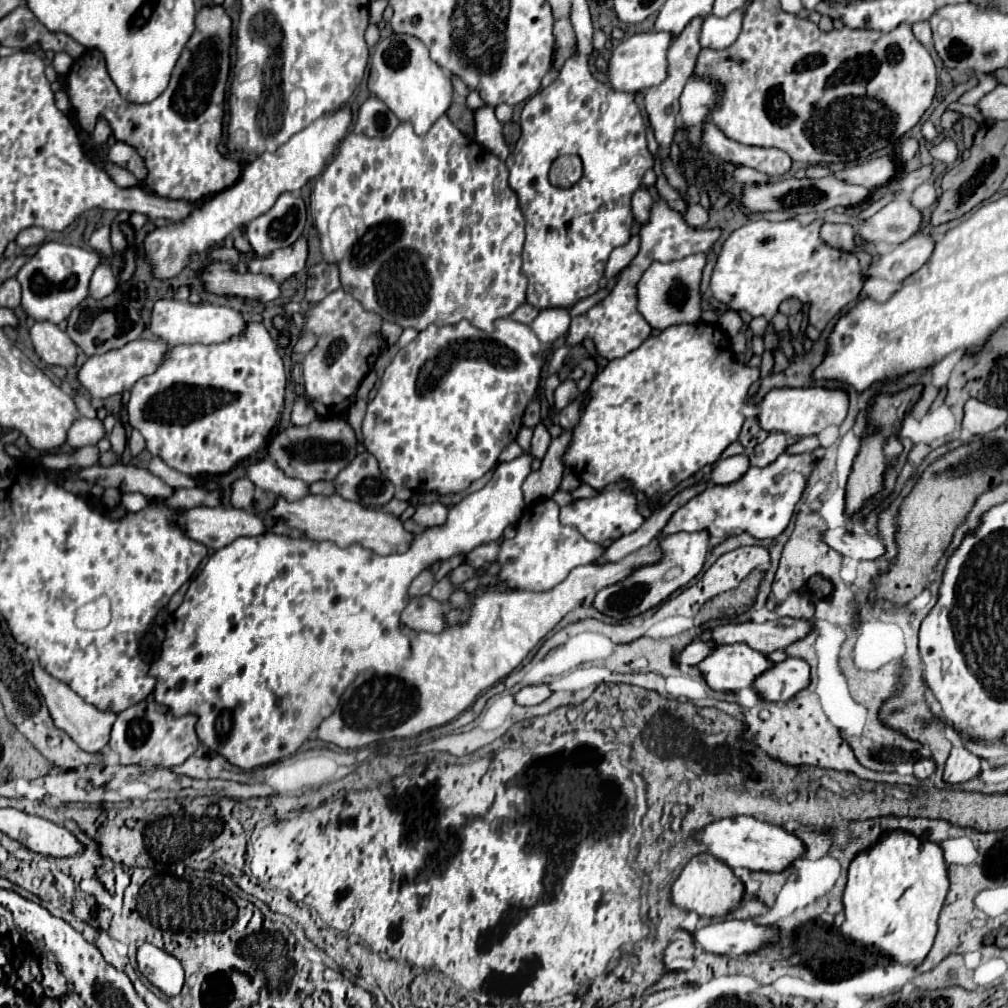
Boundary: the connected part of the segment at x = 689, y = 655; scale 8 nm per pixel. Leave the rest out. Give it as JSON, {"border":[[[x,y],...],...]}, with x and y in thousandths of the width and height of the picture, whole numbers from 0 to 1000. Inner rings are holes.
{"border":[[[688,636],[684,640],[680,640],[680,644],[676,644],[672,648],[672,658],[676,660],[691,660],[695,654],[699,654],[699,650],[703,650],[703,646],[709,642],[709,638],[699,638],[699,636]]]}

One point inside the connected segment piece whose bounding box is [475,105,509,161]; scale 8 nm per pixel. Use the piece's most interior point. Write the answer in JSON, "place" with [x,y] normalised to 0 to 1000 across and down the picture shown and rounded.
{"place":[483,128]}

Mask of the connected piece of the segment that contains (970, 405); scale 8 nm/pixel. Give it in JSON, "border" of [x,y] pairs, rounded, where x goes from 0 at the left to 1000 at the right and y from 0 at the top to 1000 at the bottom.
{"border":[[[961,396],[957,400],[957,414],[955,414],[955,426],[959,426],[965,432],[975,432],[981,428],[987,428],[991,422],[995,422],[999,416],[999,406],[981,402],[971,396]]]}

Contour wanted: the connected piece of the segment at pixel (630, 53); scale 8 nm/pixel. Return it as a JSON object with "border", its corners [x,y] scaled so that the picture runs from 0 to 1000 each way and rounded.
{"border":[[[652,31],[644,33],[632,33],[626,35],[624,39],[616,41],[604,59],[604,68],[602,68],[602,78],[604,86],[610,90],[622,90],[622,92],[634,92],[636,88],[650,86],[660,78],[660,66],[662,66],[662,49],[666,45],[664,35],[656,35]]]}

